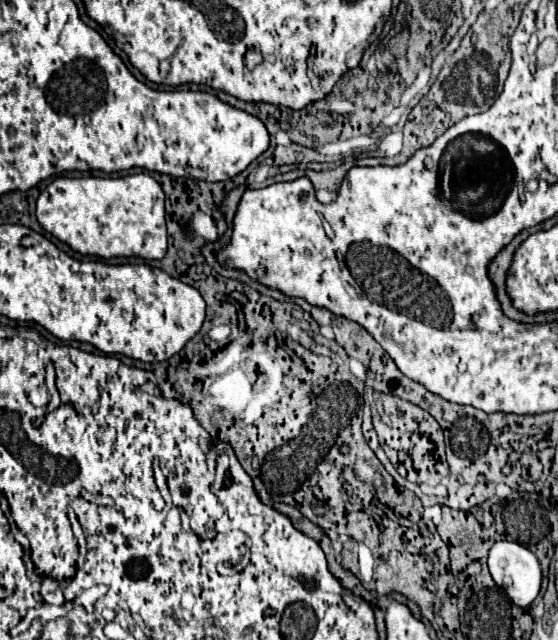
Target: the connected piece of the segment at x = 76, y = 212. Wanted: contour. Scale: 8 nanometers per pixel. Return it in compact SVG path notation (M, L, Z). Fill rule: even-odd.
M149 174L123 178L59 176L39 198L39 224L57 240L87 256L163 258L167 252L165 192Z

